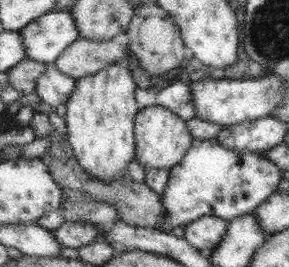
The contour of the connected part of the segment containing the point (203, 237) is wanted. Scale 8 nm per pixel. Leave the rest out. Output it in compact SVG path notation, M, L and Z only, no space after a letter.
M204 216L186 225L184 239L194 248L210 251L223 242L228 225L228 220L216 216Z

